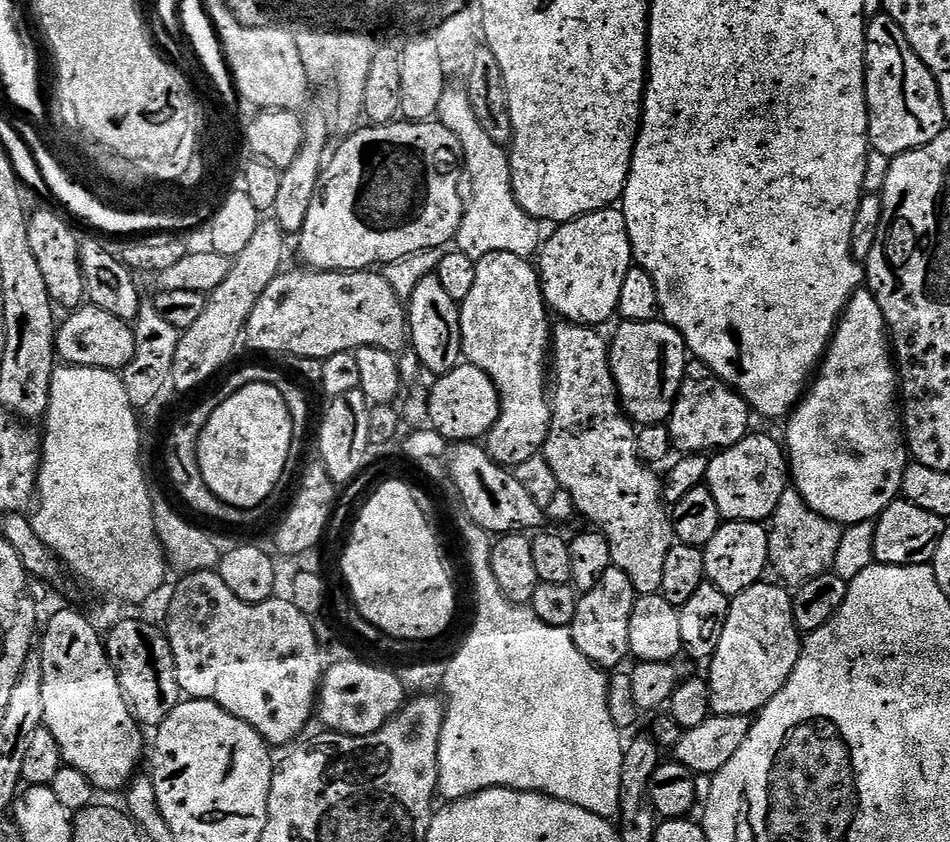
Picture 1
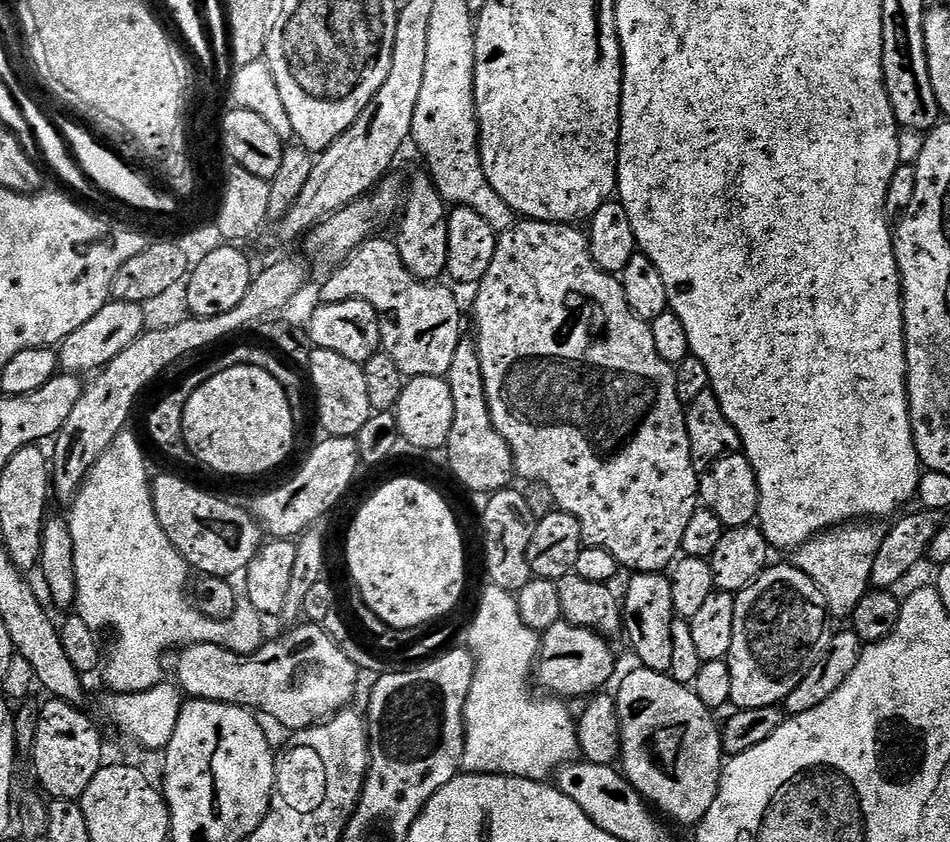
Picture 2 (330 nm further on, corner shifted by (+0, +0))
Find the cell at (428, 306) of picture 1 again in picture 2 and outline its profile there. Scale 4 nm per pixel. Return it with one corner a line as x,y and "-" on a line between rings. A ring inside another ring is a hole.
431,175
416,176
410,180
410,187
406,192
406,203
399,217
400,229
394,233
394,239
398,246
398,254
402,254
402,262
406,262
406,268
410,274
414,274
420,280
436,282
443,277
448,270
448,214
449,205
432,183

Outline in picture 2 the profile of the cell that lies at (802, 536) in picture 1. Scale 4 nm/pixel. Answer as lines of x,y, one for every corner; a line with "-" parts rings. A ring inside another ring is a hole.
852,522
829,529
795,549
793,553
793,565
803,570
827,594
829,615
833,619
851,619
858,602
869,591
874,558
884,541
885,529
877,529
868,524
871,523

